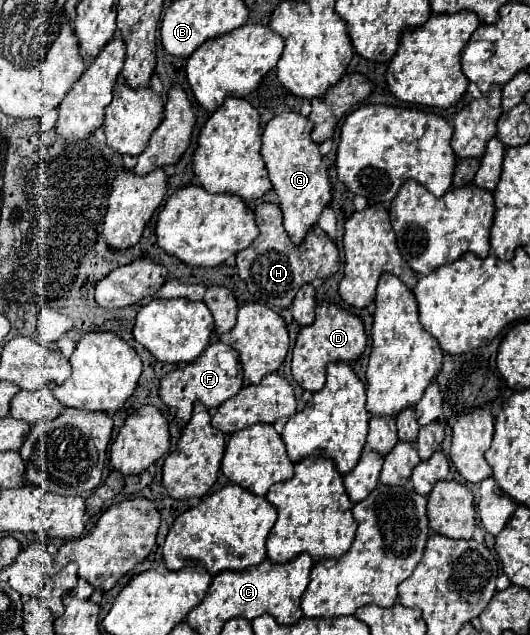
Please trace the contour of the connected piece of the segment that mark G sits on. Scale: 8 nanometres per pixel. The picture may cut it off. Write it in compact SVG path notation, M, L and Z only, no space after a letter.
M280 113L264 127L262 135L262 157L274 191L280 197L284 227L296 245L304 241L308 231L318 223L324 207L328 207L332 201L332 183L328 179L328 169L324 167L318 145L312 141L310 133L312 123L300 113Z

